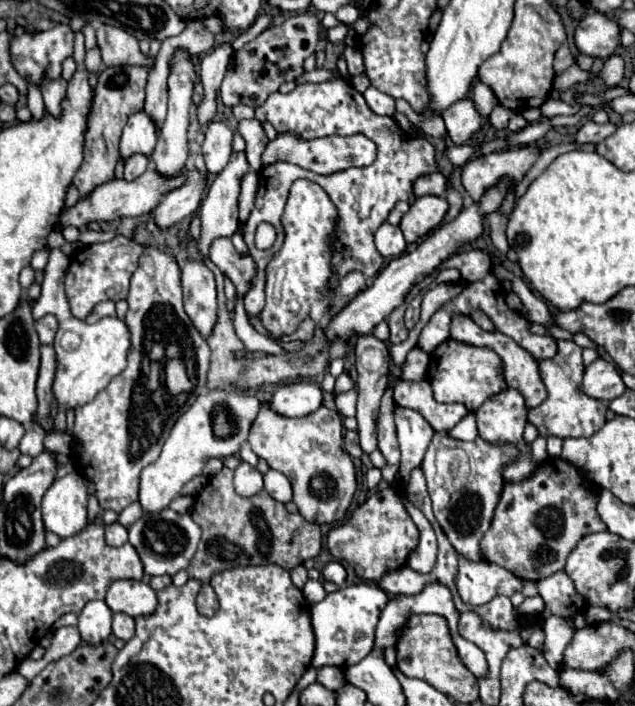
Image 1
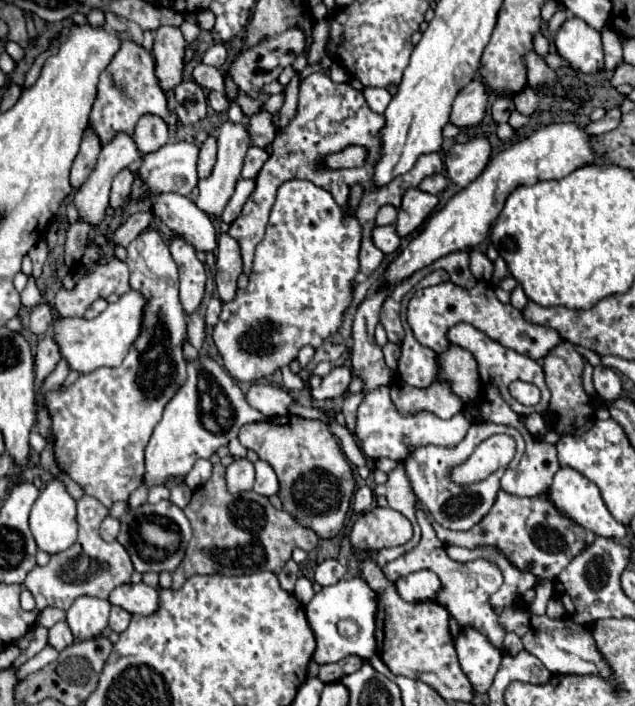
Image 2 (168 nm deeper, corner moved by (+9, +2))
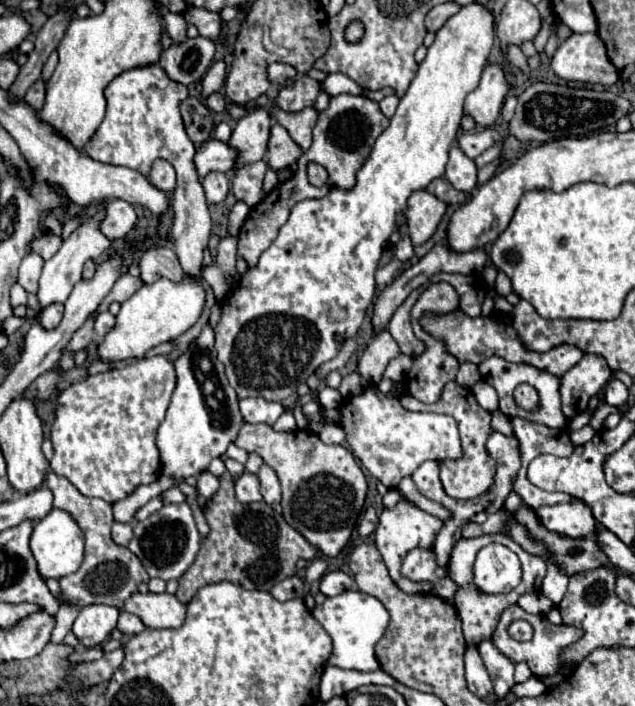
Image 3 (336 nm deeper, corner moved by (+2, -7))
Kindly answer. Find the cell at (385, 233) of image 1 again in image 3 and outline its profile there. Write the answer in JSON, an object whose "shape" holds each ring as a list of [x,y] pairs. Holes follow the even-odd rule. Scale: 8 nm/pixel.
{"shape":[[[403,236],[403,238],[399,240],[399,244],[395,246],[395,258],[401,260],[401,262],[407,262],[411,256],[413,256],[411,238],[409,238],[409,236]]]}

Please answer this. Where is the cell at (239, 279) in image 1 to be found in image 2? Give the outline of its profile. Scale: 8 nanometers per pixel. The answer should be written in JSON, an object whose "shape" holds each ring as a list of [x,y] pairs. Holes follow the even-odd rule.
{"shape":[[[162,193],[150,199],[152,211],[184,241],[190,241],[194,249],[210,253],[218,245],[216,229],[206,213],[202,213],[194,201],[178,193]]]}

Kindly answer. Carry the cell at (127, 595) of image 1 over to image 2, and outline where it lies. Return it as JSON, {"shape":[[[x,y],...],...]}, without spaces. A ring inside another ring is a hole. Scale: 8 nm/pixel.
{"shape":[[[124,583],[110,593],[108,601],[110,605],[118,605],[126,609],[128,613],[150,615],[158,609],[158,591],[144,583],[138,583],[138,585]]]}

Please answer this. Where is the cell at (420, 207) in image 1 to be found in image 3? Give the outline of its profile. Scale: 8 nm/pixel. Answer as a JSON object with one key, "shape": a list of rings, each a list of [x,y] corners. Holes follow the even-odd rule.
{"shape":[[[417,190],[409,196],[409,206],[405,216],[409,226],[409,236],[415,246],[427,242],[433,236],[445,210],[447,210],[447,204],[437,200],[427,190]]]}

